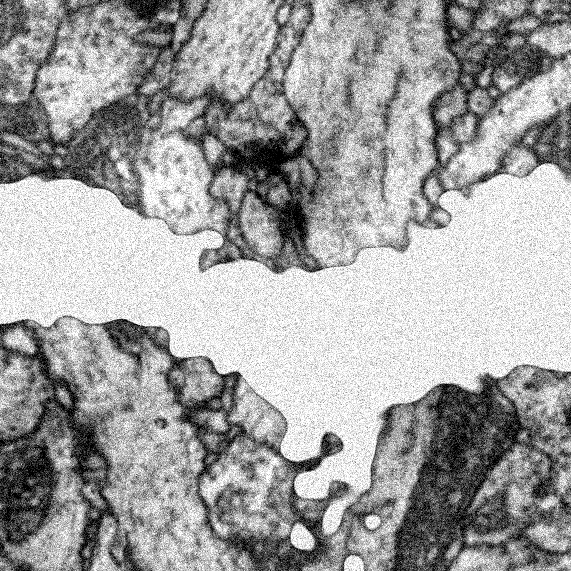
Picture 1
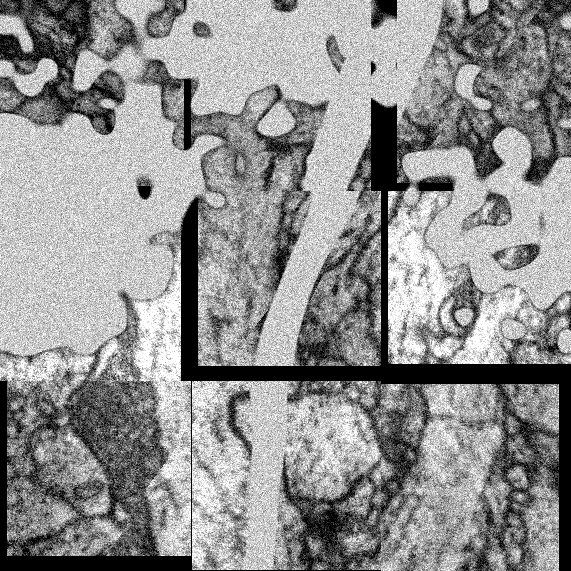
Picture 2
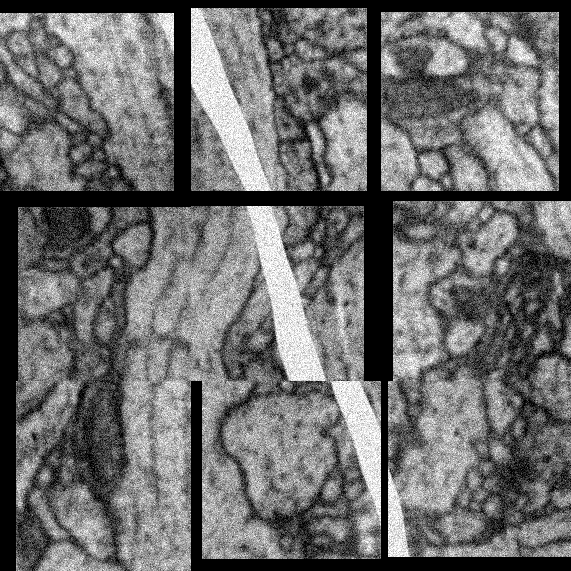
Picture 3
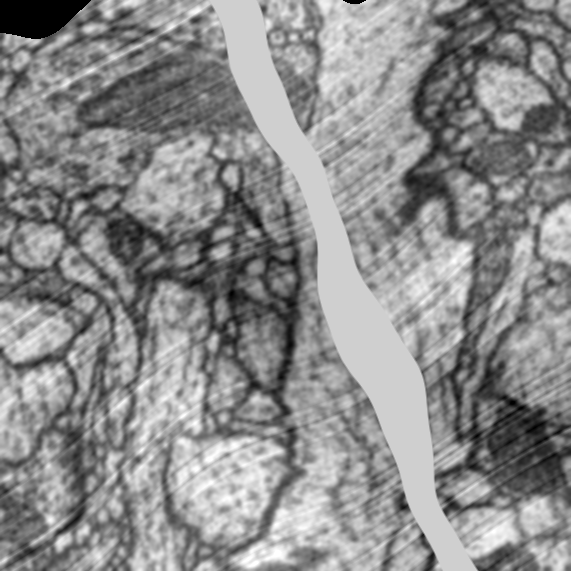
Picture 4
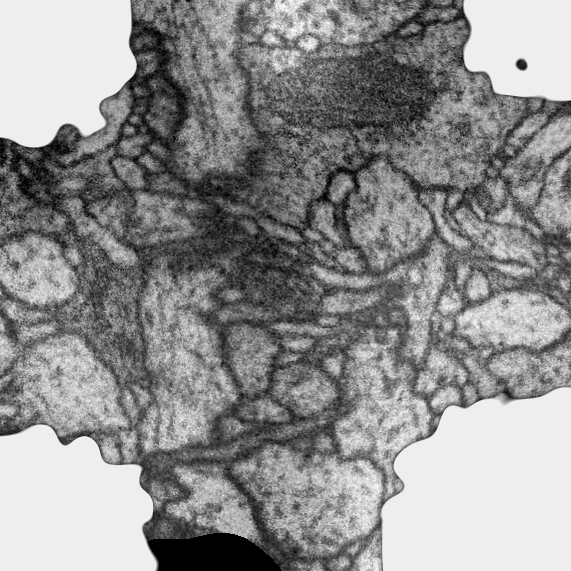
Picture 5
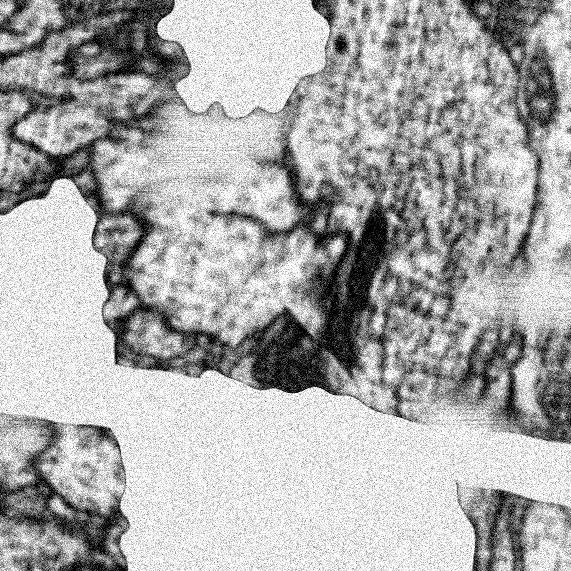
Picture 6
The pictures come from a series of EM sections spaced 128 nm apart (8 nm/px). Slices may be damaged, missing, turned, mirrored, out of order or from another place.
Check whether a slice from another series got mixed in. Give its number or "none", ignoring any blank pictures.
6

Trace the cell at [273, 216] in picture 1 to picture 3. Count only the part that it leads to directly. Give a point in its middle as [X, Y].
[260, 303]

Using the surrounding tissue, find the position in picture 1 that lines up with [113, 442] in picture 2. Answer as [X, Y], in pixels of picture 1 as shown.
[471, 458]

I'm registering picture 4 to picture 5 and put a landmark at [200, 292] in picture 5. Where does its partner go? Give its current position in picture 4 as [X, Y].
[390, 295]

